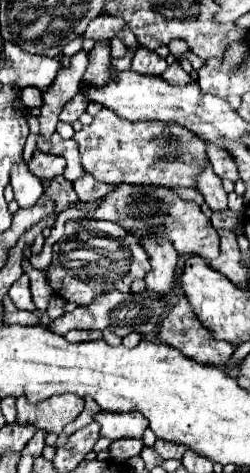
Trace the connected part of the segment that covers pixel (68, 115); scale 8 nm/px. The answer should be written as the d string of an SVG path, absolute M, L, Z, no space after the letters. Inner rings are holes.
M84 93L74 95L74 97L64 105L64 109L62 109L62 113L60 113L60 121L64 121L64 123L74 123L74 121L86 111L86 107L88 107L88 101L84 99Z

